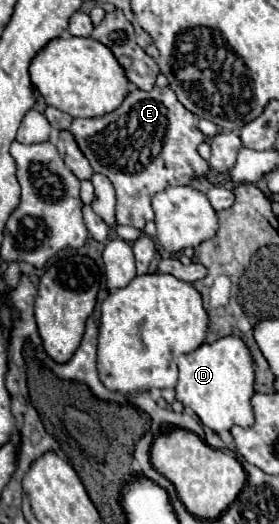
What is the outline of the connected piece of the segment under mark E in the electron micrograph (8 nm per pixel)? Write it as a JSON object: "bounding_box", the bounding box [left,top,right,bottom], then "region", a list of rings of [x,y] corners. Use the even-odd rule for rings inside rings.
{"bounding_box":[69,84,211,230],"region":[[[133,84],[127,86],[127,96],[121,102],[119,108],[115,108],[109,114],[97,116],[97,118],[73,118],[69,132],[73,140],[77,142],[83,156],[89,160],[91,168],[99,174],[105,174],[115,192],[117,192],[117,224],[127,224],[133,228],[143,230],[145,222],[153,220],[153,208],[151,198],[165,190],[167,186],[191,186],[197,180],[207,178],[211,172],[207,160],[203,160],[197,152],[197,146],[205,140],[201,130],[197,128],[199,118],[191,114],[173,94],[169,86],[159,88],[155,86],[151,92],[139,90]]]}

